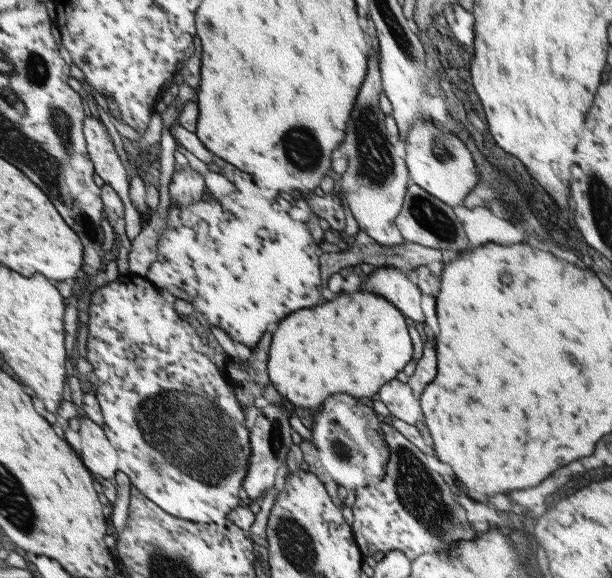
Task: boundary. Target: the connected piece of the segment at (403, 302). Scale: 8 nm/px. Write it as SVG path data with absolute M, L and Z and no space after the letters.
M378 267L369 275L369 279L360 285L360 290L367 290L387 299L406 318L411 318L416 323L424 323L421 309L423 294L415 279L405 274L405 271L392 267Z

